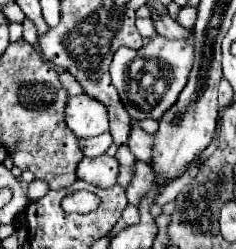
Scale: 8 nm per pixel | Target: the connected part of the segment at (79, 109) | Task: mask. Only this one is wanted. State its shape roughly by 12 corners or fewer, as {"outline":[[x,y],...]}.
{"outline":[[87,95],[71,97],[65,109],[75,137],[109,131],[107,109]]}

